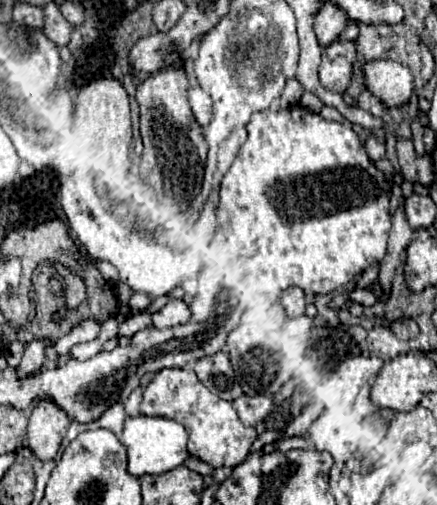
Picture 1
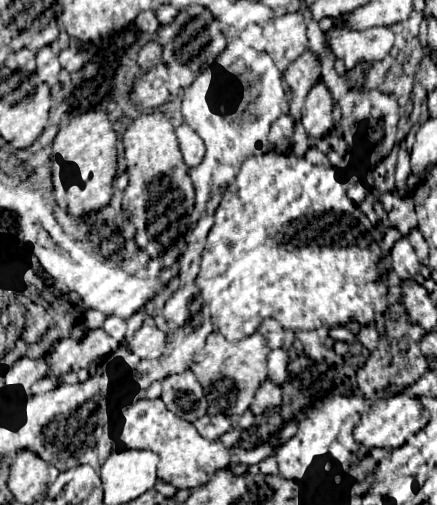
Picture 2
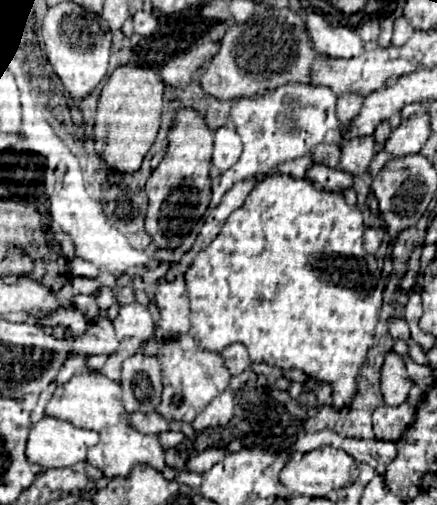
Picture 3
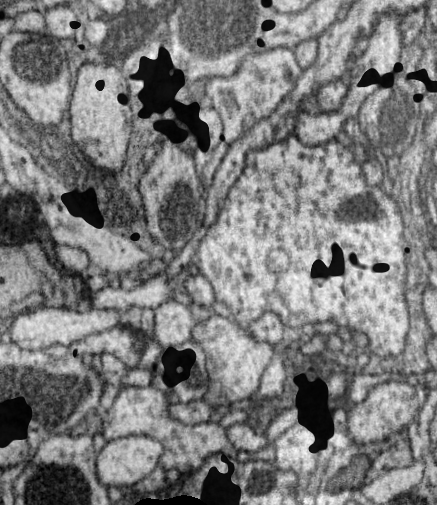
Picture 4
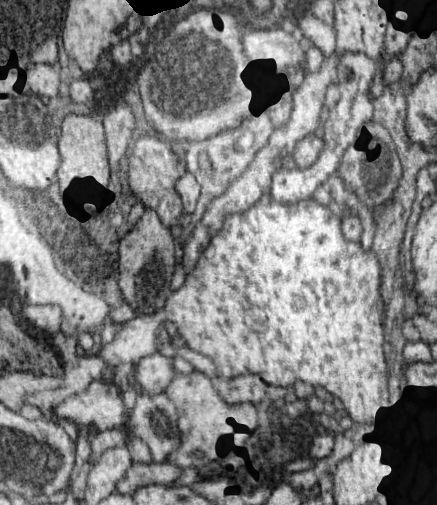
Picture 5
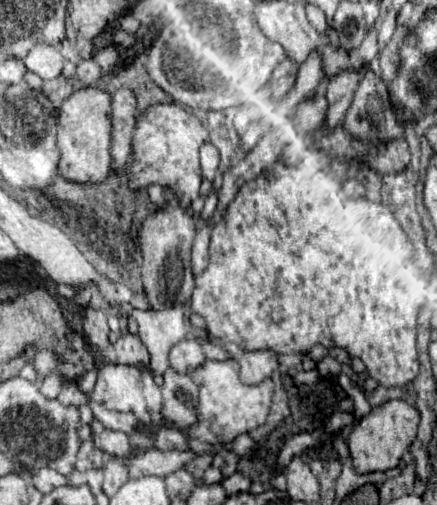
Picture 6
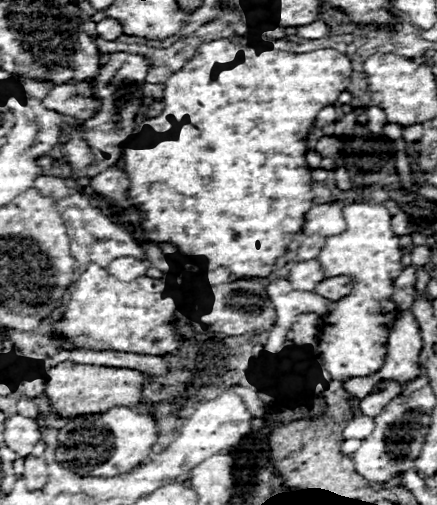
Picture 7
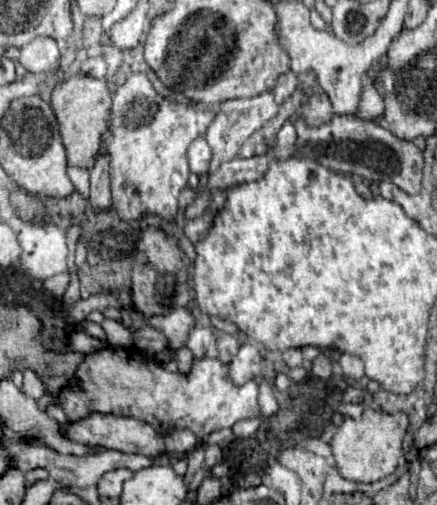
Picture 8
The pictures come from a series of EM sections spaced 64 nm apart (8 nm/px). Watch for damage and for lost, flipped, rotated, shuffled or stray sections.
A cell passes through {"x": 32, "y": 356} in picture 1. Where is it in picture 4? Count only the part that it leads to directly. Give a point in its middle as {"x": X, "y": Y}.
{"x": 33, "y": 332}

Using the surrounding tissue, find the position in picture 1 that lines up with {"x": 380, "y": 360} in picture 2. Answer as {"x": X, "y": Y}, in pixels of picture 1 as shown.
{"x": 394, "y": 322}

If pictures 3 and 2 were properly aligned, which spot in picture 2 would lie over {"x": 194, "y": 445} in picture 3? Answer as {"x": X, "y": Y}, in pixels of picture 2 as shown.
{"x": 257, "y": 434}

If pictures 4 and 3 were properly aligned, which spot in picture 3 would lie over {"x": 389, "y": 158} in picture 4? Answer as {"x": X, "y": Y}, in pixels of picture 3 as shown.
{"x": 394, "y": 231}

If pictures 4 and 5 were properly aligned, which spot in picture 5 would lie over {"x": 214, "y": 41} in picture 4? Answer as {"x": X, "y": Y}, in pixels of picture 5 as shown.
{"x": 185, "y": 99}

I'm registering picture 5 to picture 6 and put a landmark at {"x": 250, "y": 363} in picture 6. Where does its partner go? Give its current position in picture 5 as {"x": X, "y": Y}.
{"x": 228, "y": 388}

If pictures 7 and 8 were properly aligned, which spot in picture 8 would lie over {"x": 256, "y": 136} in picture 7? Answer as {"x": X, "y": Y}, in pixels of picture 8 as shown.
{"x": 337, "y": 297}

